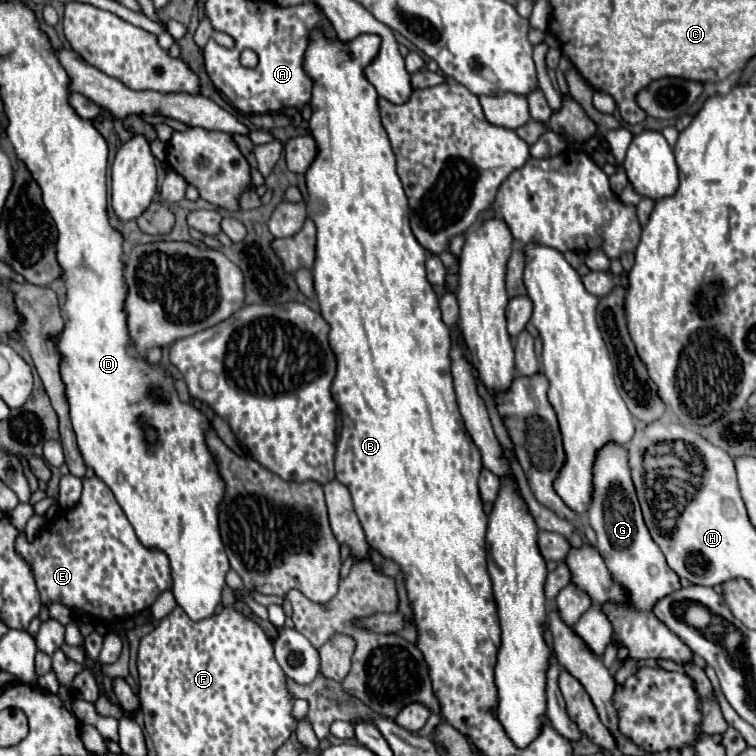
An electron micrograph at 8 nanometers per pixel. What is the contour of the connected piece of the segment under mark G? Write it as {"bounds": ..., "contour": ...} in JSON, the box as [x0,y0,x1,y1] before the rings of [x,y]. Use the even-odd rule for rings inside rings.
{"bounds":[587,444,693,686],"contour":[[[607,444],[595,462],[593,468],[593,500],[587,510],[589,524],[597,534],[597,550],[603,556],[611,580],[625,590],[625,598],[621,602],[603,602],[601,610],[609,618],[613,626],[613,644],[617,648],[627,648],[629,656],[623,660],[621,666],[615,668],[613,678],[619,686],[625,686],[625,680],[639,672],[639,662],[649,658],[663,658],[673,660],[677,664],[693,662],[693,650],[683,644],[683,640],[673,634],[655,614],[655,604],[681,590],[679,576],[667,566],[663,552],[651,540],[647,526],[641,516],[639,500],[635,496],[635,488],[627,468],[627,452],[617,444]]]}

